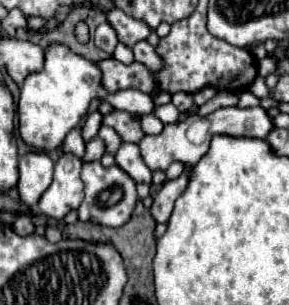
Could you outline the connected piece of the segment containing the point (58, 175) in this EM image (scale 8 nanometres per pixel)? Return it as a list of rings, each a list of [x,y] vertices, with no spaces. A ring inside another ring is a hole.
[[[71,153],[61,155],[55,163],[53,183],[41,195],[37,211],[53,219],[63,219],[69,211],[77,209],[83,199],[83,181],[79,173],[81,159]]]

